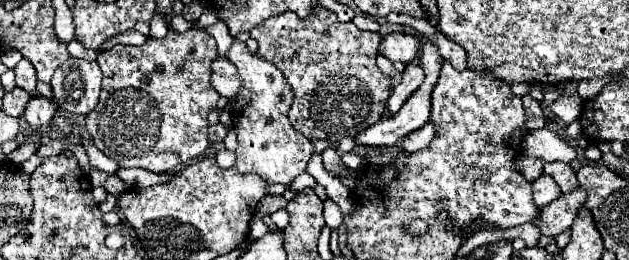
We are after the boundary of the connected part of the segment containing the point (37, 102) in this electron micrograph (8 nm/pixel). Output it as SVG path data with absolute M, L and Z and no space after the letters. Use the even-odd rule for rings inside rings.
M36 95L30 99L26 111L24 111L24 117L26 121L30 123L30 127L34 129L46 129L50 127L50 121L56 113L56 103L44 95Z

